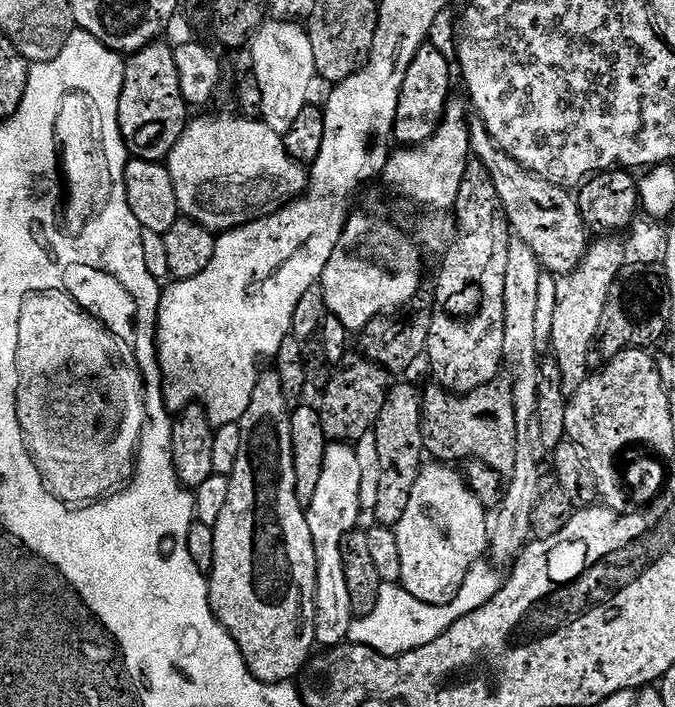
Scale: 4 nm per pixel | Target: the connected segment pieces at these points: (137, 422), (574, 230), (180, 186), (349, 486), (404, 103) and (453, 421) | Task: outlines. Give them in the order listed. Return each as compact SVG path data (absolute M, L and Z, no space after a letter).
M45 290L25 299L18 318L16 365L20 370L20 420L24 420L24 432L28 432L28 444L32 444L36 460L44 468L48 491L69 506L87 506L127 485L136 467L140 437L146 427L144 384L130 365L116 361L115 354L108 349L107 335L91 311L64 290Z
M475 114L468 119L468 137L472 156L486 166L502 200L504 216L508 219L508 227L515 239L525 243L549 273L561 277L567 272L573 272L588 252L590 243L590 233L578 210L575 195L567 188L548 183L525 171L520 163L501 150L486 130L485 123Z
M233 114L233 116L200 116L197 120L196 117L189 119L188 125L184 128L182 138L178 138L174 150L170 150L166 167L170 178L174 182L174 194L178 194L178 206L180 207L181 213L183 213L187 219L194 221L195 224L201 224L204 228L209 228L213 234L229 232L232 228L241 228L250 222L261 220L264 216L274 214L278 209L285 208L285 206L292 203L292 201L300 199L307 189L308 177L310 175L309 169L305 167L305 165L298 163L286 150L284 138L279 136L274 130L270 130L270 126L266 126L263 119L250 120L241 118L236 114Z
M348 442L329 443L318 490L314 490L314 498L306 505L316 555L316 643L324 650L343 645L352 635L354 617L350 610L350 590L346 590L346 570L342 570L342 542L347 532L357 531L359 524L356 523L362 519L361 490L355 447Z
M432 42L426 43L420 47L418 54L414 54L414 62L410 62L410 70L406 70L406 79L402 82L402 90L400 91L400 97L398 98L398 114L396 115L396 127L394 129L394 136L395 139L400 139L401 142L404 143L401 145L404 146L423 146L427 144L429 140L431 140L432 136L436 133L437 126L439 126L441 120L444 119L444 108L447 106L450 99L450 93L448 93L448 91L450 91L452 88L452 72L454 76L454 68L453 65L452 68L450 65L448 65L447 58L444 57L443 54L435 48L434 44L435 43Z
M497 378L473 392L453 394L439 386L424 388L424 450L440 462L479 462L490 466L501 478L508 478L515 468L515 406L512 386L507 379Z

